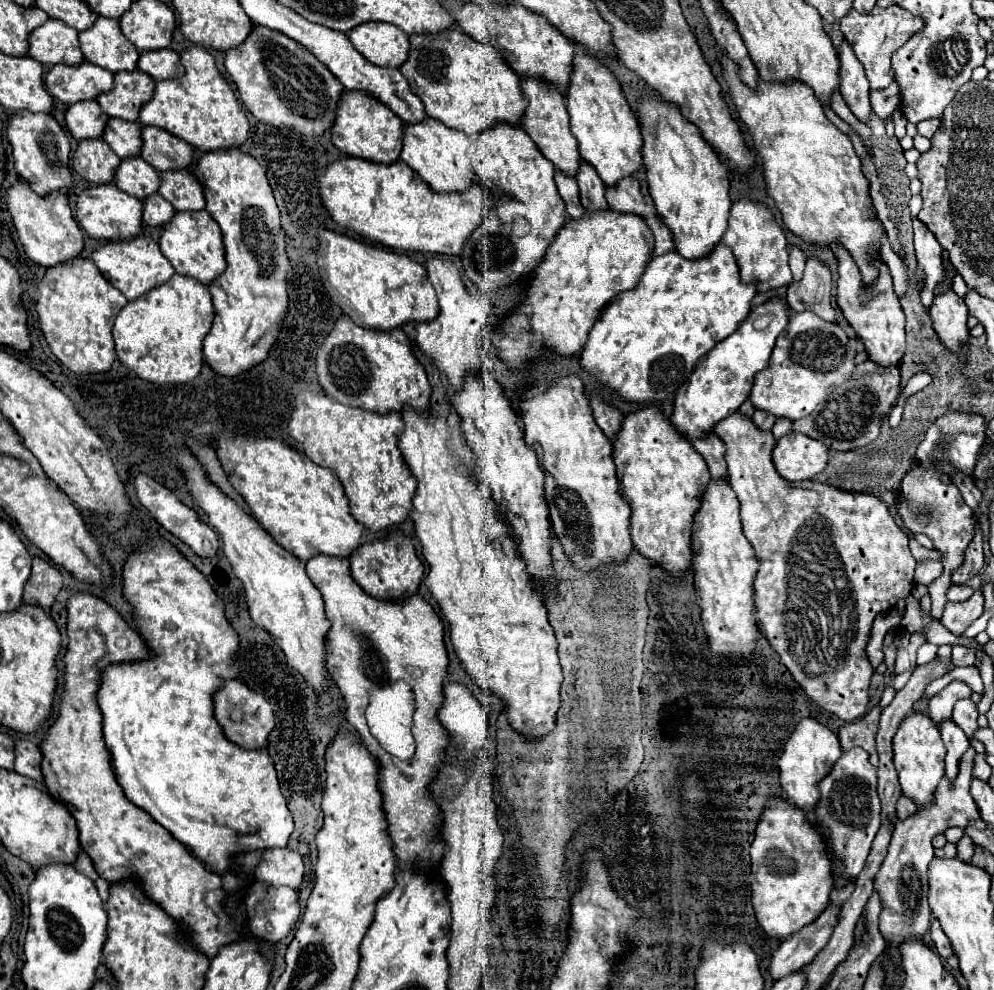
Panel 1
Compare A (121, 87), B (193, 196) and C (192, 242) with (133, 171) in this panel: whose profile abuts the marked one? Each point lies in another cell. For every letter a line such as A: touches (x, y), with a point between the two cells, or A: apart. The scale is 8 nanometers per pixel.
A: apart
B: touches (159, 181)
C: apart

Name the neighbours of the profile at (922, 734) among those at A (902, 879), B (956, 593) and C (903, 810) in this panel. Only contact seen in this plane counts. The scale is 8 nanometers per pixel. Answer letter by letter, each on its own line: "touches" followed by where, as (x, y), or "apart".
A: touches (932, 793)
B: apart
C: touches (910, 797)

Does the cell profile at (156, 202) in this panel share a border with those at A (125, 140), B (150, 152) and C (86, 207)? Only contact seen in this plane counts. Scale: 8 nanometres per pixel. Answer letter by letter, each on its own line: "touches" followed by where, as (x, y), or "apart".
A: apart
B: apart
C: touches (142, 211)

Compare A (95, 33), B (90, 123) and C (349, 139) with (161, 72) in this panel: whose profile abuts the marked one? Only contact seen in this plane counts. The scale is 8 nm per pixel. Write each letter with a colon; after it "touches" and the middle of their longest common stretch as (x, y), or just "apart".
A: touches (137, 60)
B: apart
C: apart

